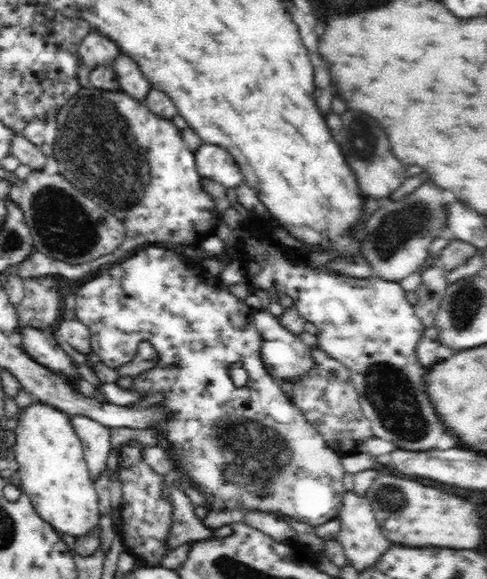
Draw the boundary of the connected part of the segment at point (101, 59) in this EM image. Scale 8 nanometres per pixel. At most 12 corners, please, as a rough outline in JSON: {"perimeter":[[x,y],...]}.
{"perimeter":[[91,27],[78,55],[89,69],[112,65],[120,52]]}

